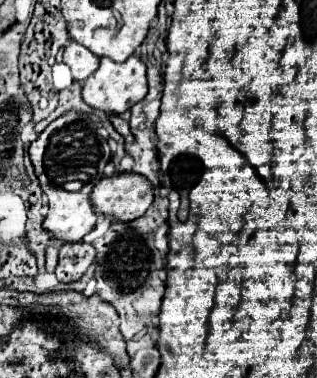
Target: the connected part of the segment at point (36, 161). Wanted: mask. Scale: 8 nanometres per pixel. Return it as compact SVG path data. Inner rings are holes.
M69 111L63 117L59 117L57 121L53 121L29 147L29 157L31 157L31 163L33 163L35 175L39 179L41 191L49 199L49 213L43 219L43 229L53 233L51 237L55 237L55 239L59 239L63 243L79 243L95 227L97 215L91 209L89 195L91 195L91 189L101 181L103 167L111 159L111 151L109 151L107 141L103 137L99 137L99 127L101 127L101 123L91 121L89 115Z

